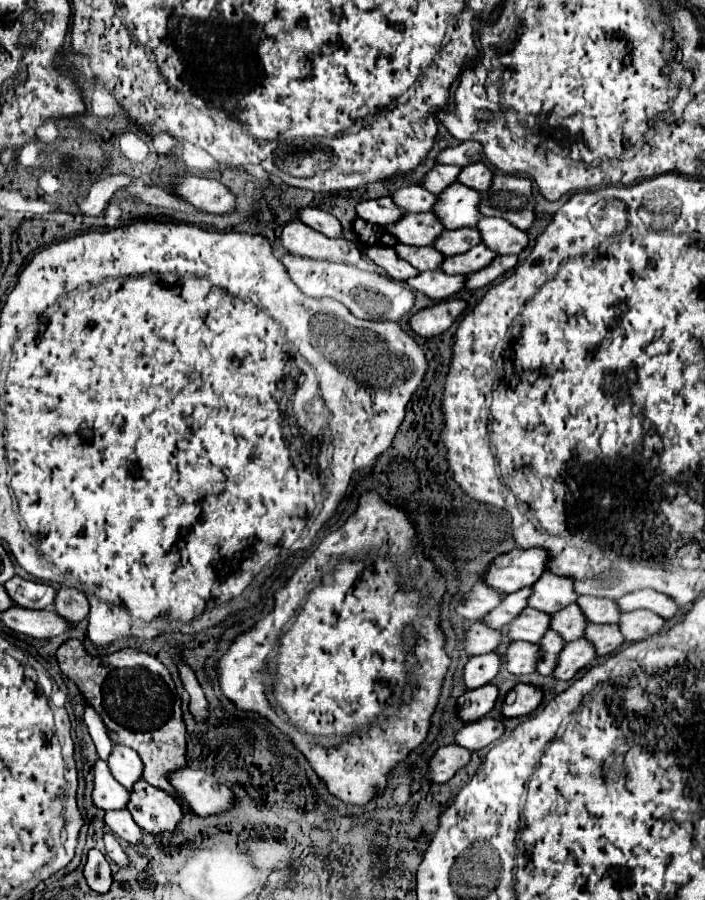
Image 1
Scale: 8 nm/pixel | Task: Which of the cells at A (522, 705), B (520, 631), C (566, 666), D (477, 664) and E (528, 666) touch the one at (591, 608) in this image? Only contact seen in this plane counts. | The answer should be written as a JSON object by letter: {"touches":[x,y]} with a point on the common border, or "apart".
{"A":"apart","B":"apart","C":"apart","D":"apart","E":"apart"}

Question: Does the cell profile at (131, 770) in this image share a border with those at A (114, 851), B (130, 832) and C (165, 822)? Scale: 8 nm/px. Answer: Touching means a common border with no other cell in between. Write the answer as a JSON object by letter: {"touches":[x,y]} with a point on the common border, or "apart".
{"A":"apart","B":"apart","C":{"touches":[134,783]}}

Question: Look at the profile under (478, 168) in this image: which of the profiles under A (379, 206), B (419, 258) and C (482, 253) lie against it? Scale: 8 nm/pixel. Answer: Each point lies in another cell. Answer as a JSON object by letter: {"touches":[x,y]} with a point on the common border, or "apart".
{"A":"apart","B":"apart","C":"apart"}

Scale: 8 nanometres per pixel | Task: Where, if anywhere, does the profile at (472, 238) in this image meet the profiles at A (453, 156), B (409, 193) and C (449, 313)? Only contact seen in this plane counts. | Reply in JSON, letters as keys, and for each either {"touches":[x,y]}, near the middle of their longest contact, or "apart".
{"A":"apart","B":"apart","C":"apart"}

